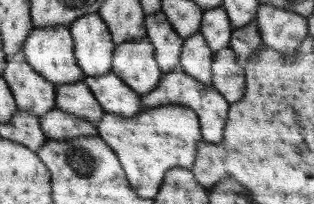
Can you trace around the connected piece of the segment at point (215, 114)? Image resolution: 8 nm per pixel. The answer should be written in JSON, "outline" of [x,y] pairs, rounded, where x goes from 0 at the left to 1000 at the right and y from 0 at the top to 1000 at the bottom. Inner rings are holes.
{"outline":[[[564,324],[561,338],[522,358],[525,387],[513,392],[513,426],[500,426],[500,446],[475,446],[471,461],[452,466],[449,485],[462,485],[462,525],[506,525],[538,510],[570,510],[596,520],[634,569],[637,642],[646,652],[646,681],[666,701],[697,701],[710,672],[710,623],[723,593],[723,534],[729,534],[726,490],[704,466],[675,417],[650,412],[640,392],[621,387],[615,373],[589,358],[576,328]]]}

